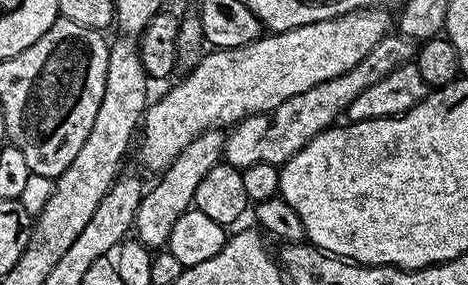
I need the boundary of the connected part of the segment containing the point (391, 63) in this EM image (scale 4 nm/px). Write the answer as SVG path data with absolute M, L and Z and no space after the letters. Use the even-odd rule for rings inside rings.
M388 32L387 36L357 63L357 67L349 67L337 79L325 79L325 83L317 83L317 87L309 87L309 91L301 91L301 95L293 95L293 99L285 99L281 107L271 113L255 113L252 117L244 117L227 133L227 142L223 148L226 164L240 171L253 167L253 163L273 163L283 166L309 139L316 137L321 131L331 128L346 114L349 103L365 91L365 87L373 87L380 79L385 79L389 71L397 71L397 67L414 62L417 52L416 42L402 37L399 32Z

